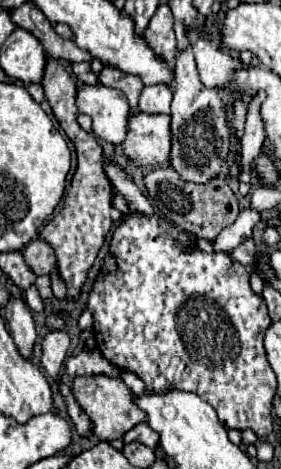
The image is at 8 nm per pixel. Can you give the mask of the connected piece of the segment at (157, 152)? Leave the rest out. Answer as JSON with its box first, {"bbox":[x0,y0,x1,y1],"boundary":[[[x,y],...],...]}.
{"bbox":[123,113,171,165],"boundary":[[[133,113],[123,151],[135,165],[163,165],[171,153],[171,117]]]}

